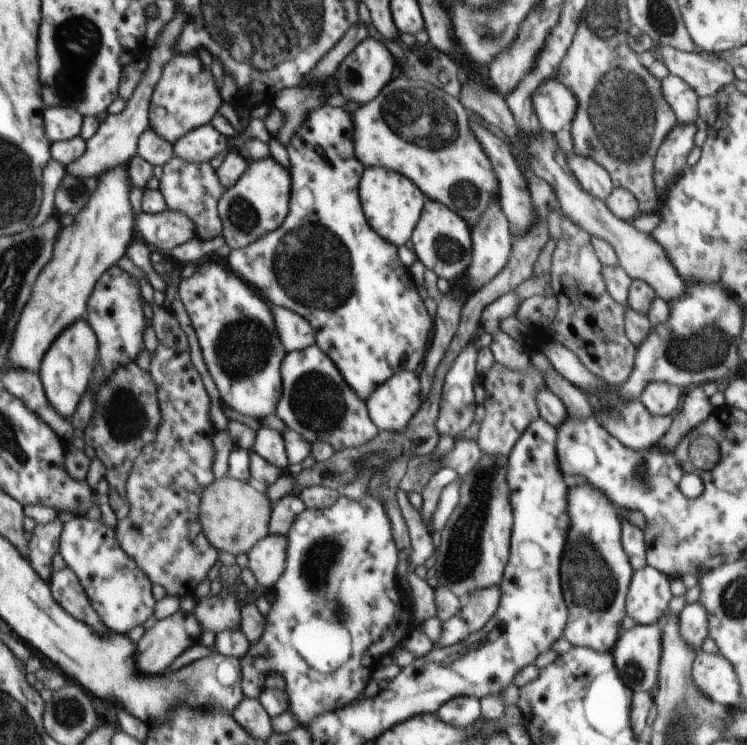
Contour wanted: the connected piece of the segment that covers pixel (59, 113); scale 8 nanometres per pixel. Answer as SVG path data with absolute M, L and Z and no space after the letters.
M47 107L44 110L44 132L51 143L79 137L83 117L74 109Z

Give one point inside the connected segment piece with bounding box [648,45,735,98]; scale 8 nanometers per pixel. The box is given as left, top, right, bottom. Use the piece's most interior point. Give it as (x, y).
(704, 77)

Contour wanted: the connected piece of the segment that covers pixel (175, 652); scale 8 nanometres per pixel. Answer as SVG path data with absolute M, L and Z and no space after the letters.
M178 611L169 618L155 621L146 627L144 636L136 642L136 664L146 674L160 674L185 651L198 643L203 634L193 612Z

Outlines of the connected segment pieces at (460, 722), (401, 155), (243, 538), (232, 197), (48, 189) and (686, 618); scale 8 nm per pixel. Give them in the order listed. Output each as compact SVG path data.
M456 696L444 702L435 713L442 722L464 728L479 722L481 717L481 706L474 696Z
M397 73L372 102L364 104L352 114L354 156L364 167L382 167L406 176L427 199L436 200L453 212L456 212L458 198L457 214L471 227L488 208L488 204L499 198L500 188L490 158L484 154L480 142L468 126L469 115L470 112L458 102L458 97L446 94L442 88L436 88L430 82L416 78L410 80Z
M225 475L223 478L215 478L210 486L204 488L198 506L198 520L204 536L216 551L228 552L235 557L238 554L247 556L268 535L273 506L260 486Z
M273 157L248 162L240 180L226 188L218 200L218 214L222 222L223 237L231 250L245 248L257 242L264 234L273 232L284 222L289 212L291 176L288 168Z
M51 158L46 168L42 170L43 200L39 213L32 221L33 226L42 225L46 222L49 215L53 213L53 209L56 207L54 206L55 192L66 172L65 168L66 166L64 166L64 164Z
M699 601L686 604L679 615L680 636L688 646L692 646L694 651L702 650L704 638L709 636L708 614L706 608Z

